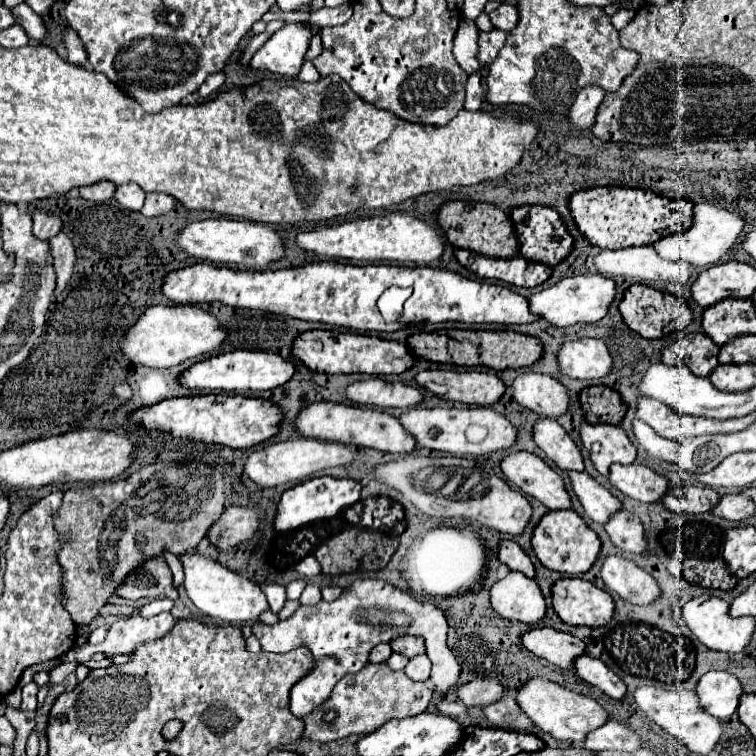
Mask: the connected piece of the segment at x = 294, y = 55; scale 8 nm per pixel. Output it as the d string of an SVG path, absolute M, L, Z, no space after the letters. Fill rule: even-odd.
M287 22L277 30L251 60L251 70L263 70L281 78L297 78L309 48L311 26Z

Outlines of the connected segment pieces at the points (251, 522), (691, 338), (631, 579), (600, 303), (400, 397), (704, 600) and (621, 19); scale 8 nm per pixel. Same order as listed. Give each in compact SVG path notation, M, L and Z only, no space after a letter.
M227 506L221 516L209 526L205 538L209 540L209 544L217 550L229 550L229 546L237 546L241 542L247 542L255 536L259 528L259 516L253 508L247 508L247 506Z
M701 332L687 334L681 342L671 344L663 350L661 360L665 364L681 364L693 368L695 376L707 378L719 366L719 346Z
M609 556L601 568L601 576L613 592L631 604L649 606L661 598L661 590L655 578L639 568L633 560Z
M585 274L585 276L571 276L563 278L555 286L541 290L529 298L533 314L539 314L549 324L565 328L573 324L593 324L607 316L611 302L615 300L617 284L611 278L605 278L601 274Z
M381 378L351 384L347 388L347 398L357 404L377 408L415 408L423 402L423 394L419 388L407 386L403 382L387 382Z
M703 594L699 598L689 600L683 610L675 608L673 618L677 618L677 622L685 622L687 628L691 628L691 632L709 648L709 650L717 650L717 652L731 652L731 654L739 654L745 652L745 648L749 646L753 632L755 632L755 618L733 618L729 616L729 604L717 596L711 594Z
M619 10L619 12L615 12L613 16L611 16L611 24L613 24L613 28L615 30L621 30L621 28L625 28L631 20L633 20L633 16L635 16L635 12L633 10Z

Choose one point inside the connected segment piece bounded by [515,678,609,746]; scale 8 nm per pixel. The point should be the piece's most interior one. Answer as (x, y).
(566, 715)

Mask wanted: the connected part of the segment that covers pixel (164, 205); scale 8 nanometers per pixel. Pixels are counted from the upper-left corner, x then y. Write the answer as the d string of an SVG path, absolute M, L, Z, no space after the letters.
M147 194L145 206L141 208L141 214L143 216L167 214L171 210L171 202L175 202L175 198L171 198L169 194Z

